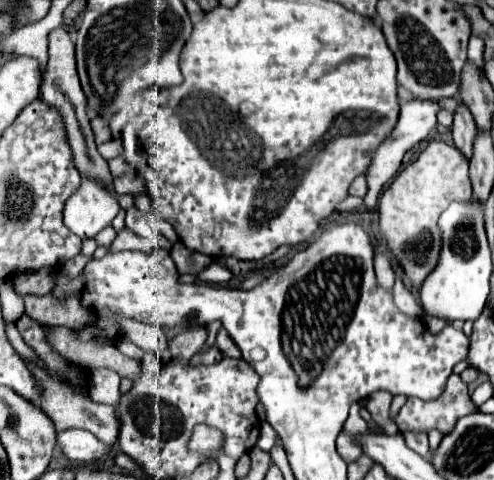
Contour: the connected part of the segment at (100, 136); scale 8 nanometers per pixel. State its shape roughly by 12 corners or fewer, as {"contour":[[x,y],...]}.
{"contour":[[94,114],[90,118],[96,142],[108,142],[110,136],[108,122]]}

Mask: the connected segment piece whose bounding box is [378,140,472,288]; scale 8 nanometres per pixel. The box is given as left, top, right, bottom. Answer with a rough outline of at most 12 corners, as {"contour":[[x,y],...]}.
{"contour":[[430,142],[380,198],[380,230],[412,286],[440,252],[436,222],[470,200],[468,160]]}

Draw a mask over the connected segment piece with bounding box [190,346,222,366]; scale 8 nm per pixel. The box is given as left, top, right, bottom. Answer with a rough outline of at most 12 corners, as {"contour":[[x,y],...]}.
{"contour":[[216,346],[196,354],[190,366],[216,364],[222,353]]}

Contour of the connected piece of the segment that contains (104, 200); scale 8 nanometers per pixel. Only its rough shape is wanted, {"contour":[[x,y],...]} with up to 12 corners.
{"contour":[[82,178],[64,224],[82,240],[108,228],[120,204]]}

